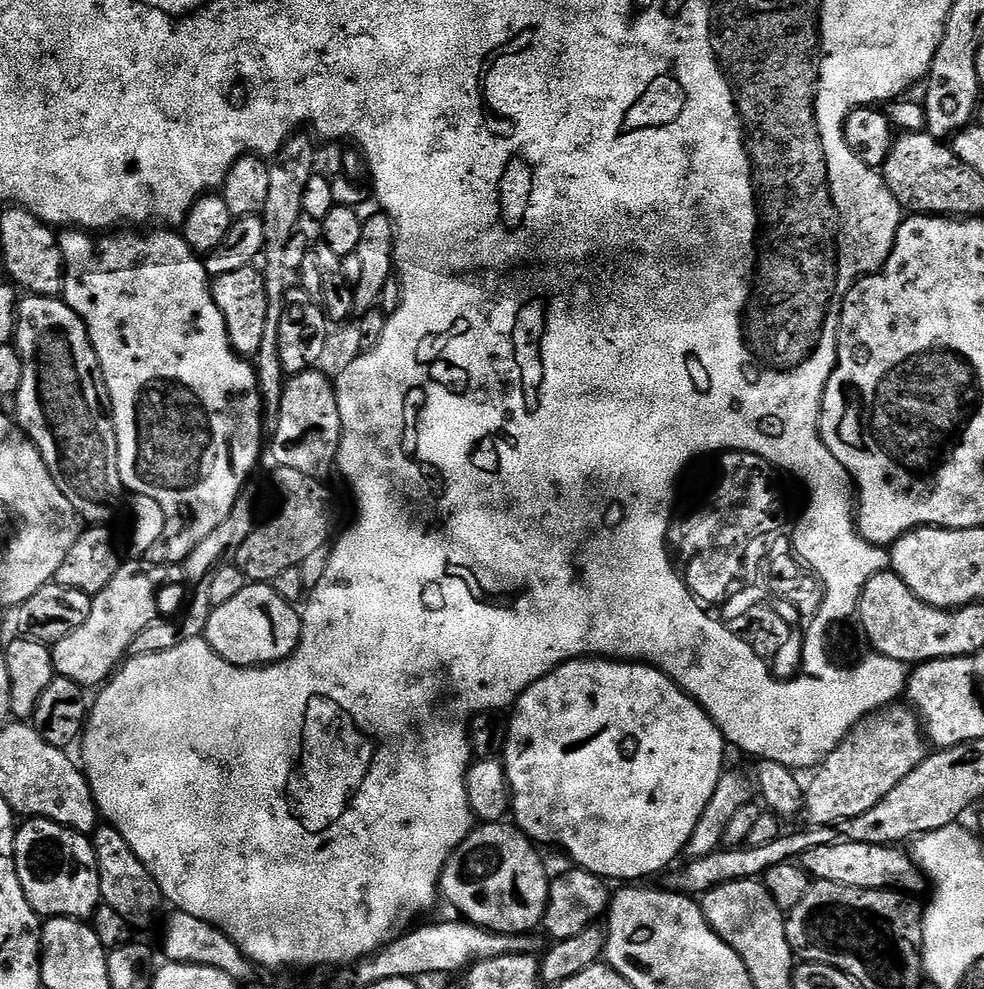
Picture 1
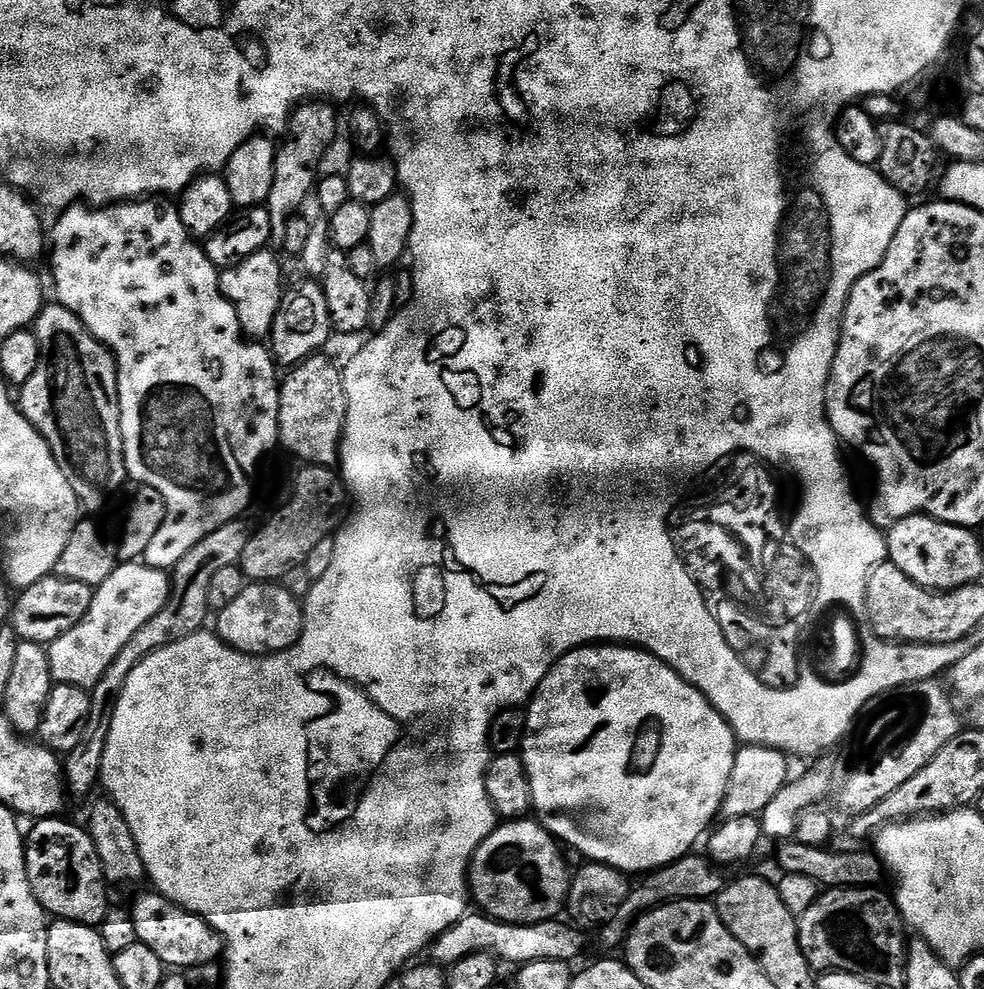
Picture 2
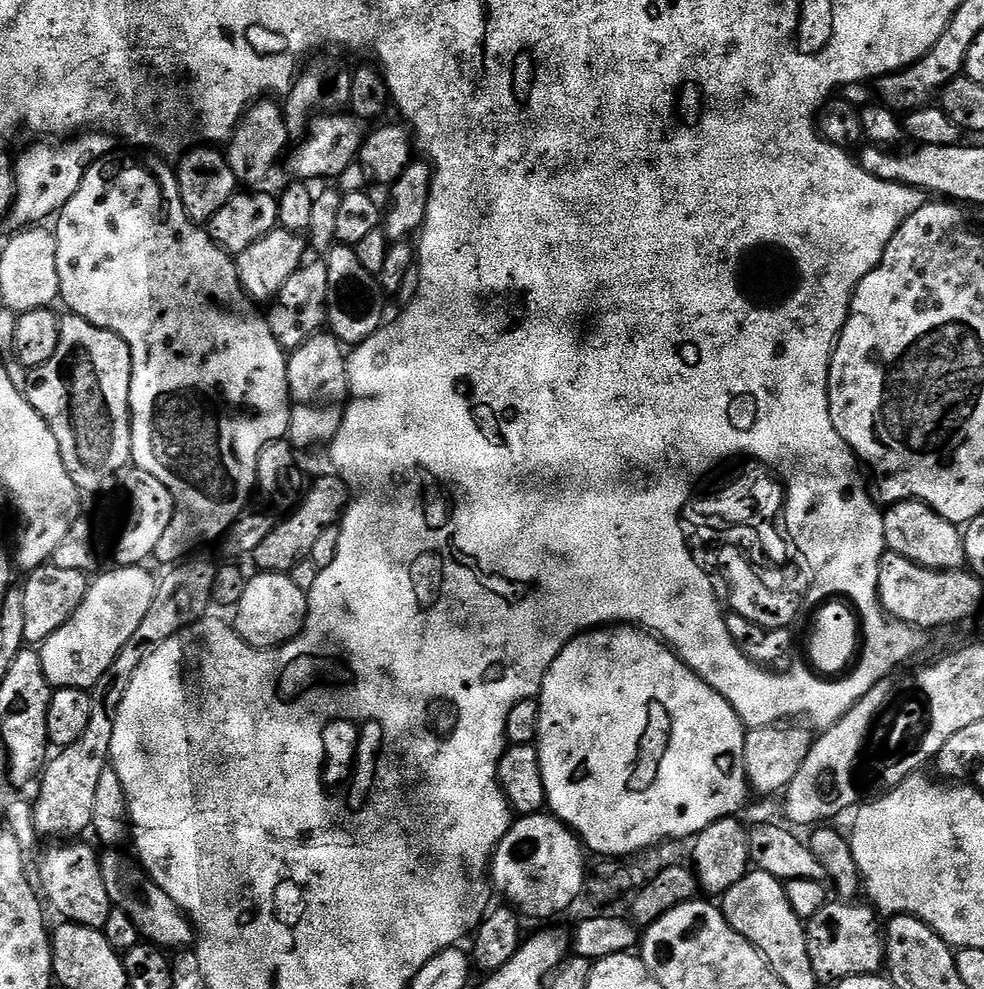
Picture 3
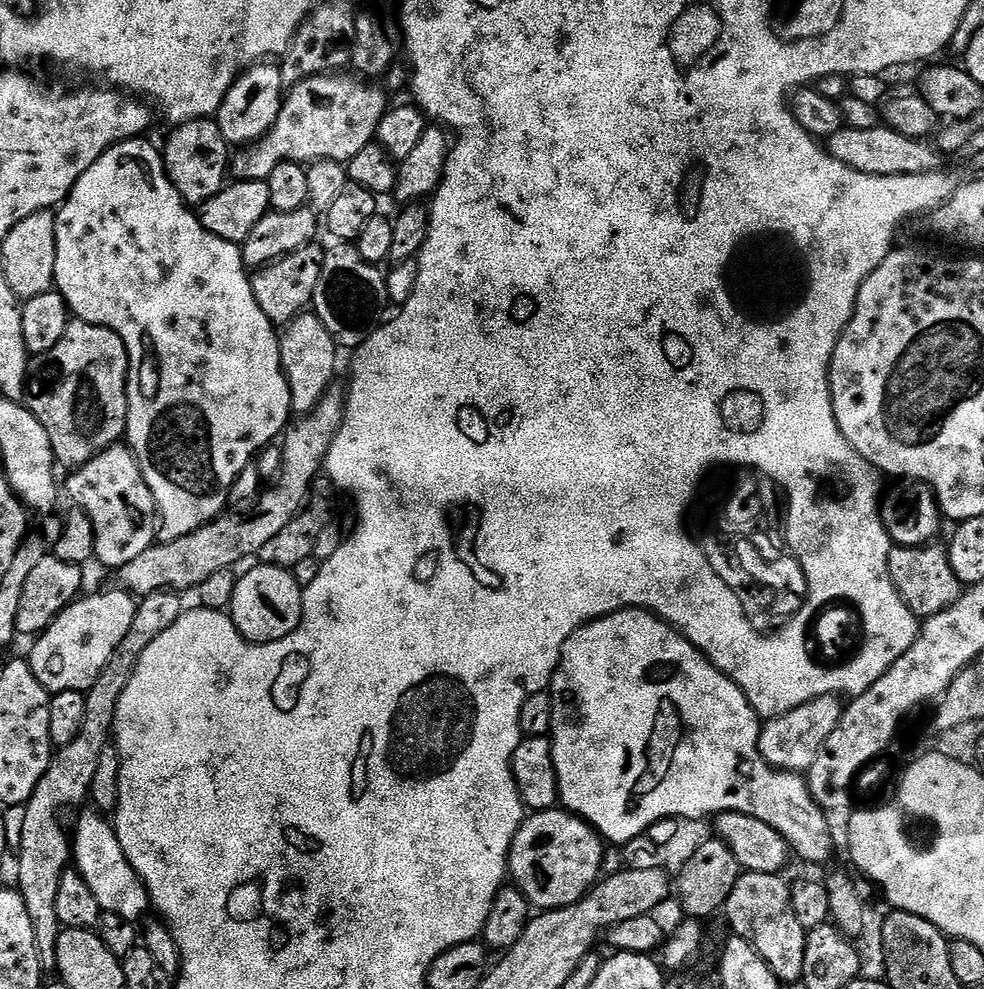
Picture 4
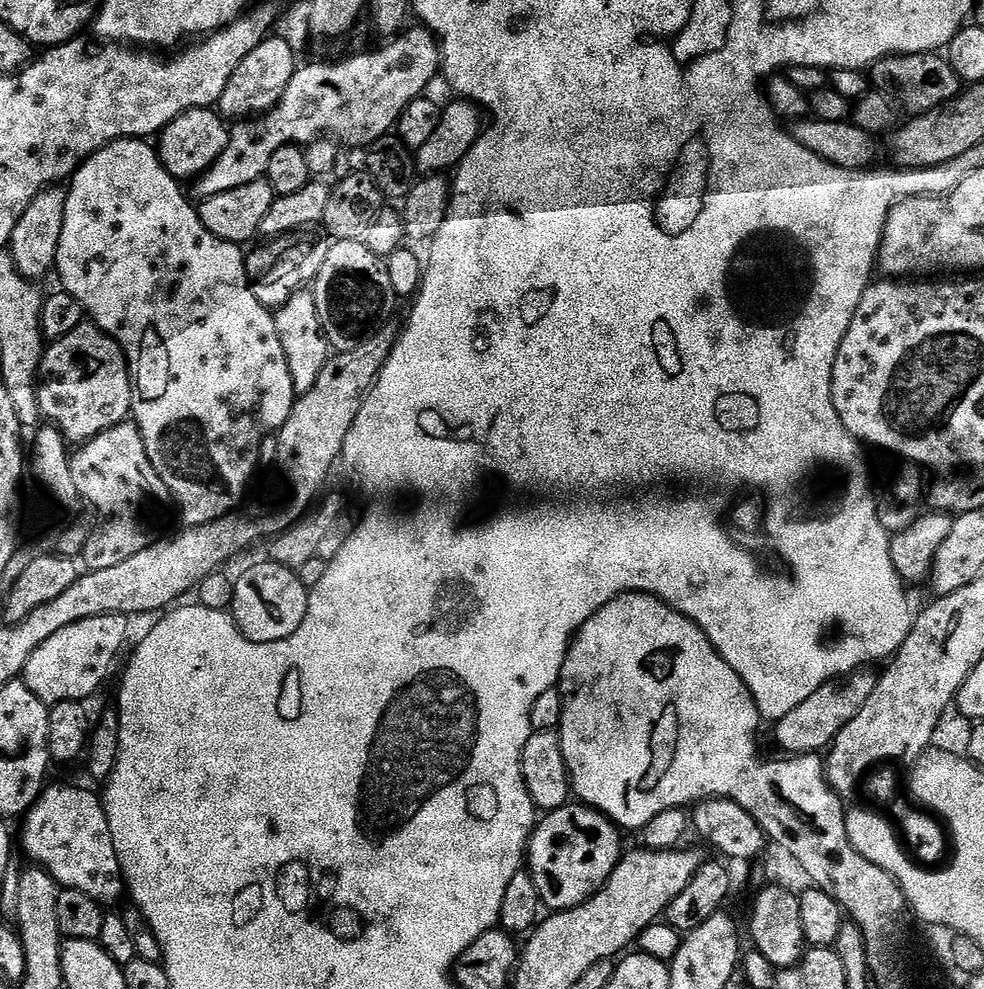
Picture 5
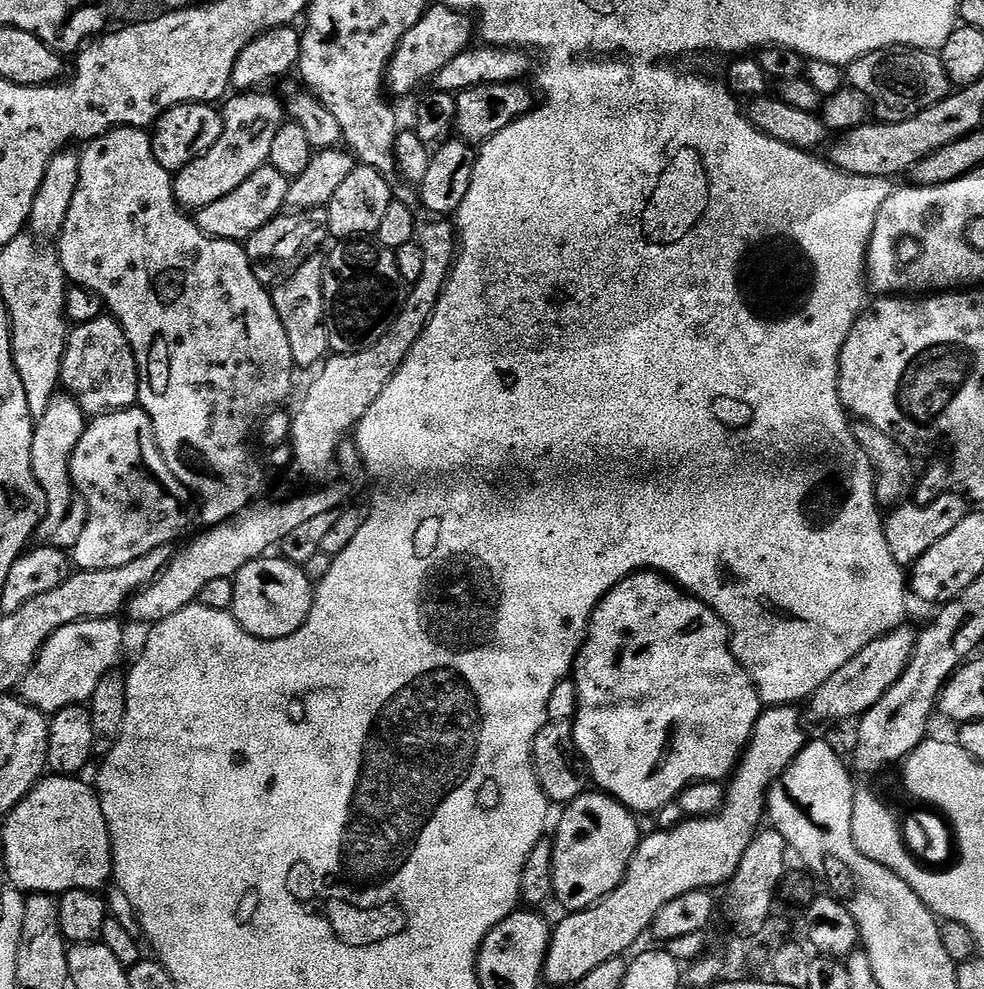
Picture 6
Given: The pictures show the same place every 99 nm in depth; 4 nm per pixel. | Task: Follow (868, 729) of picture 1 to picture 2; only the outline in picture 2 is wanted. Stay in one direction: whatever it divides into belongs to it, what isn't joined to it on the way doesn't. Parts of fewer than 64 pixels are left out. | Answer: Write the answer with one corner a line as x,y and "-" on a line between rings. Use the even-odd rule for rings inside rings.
924,680
924,700
928,700
928,720
924,720
924,728
920,728
920,736
912,740
912,748
904,748
904,756
892,756
892,760
884,760
880,768
872,768
872,772
851,772
847,773
844,785
839,785
840,804
852,816
861,816
866,810
878,806
882,798
887,798
898,790
898,786
903,786
909,778
914,778
946,742
950,742
962,730
960,716
956,713
956,708
952,705
953,697
949,689
943,683
936,680

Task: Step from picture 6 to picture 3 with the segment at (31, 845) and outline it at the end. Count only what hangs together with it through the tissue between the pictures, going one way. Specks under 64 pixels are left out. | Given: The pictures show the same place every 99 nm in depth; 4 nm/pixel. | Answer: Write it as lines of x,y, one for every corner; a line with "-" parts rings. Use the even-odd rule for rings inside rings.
108,850
100,856
102,882
106,882
106,894
110,894
113,905
121,908
138,926
141,937
147,943
155,944
165,950
187,949
194,940
194,929
191,920
184,911
172,901
170,894
162,890
152,880
143,867
131,864
119,851

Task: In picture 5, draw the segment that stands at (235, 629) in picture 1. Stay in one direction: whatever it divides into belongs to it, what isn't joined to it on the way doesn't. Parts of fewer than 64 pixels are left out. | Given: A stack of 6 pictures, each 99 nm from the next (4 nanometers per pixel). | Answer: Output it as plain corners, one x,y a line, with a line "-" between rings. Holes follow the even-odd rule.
263,562
235,577
236,589
230,615
247,640
254,642
278,642
290,638
302,618
306,618
309,589
302,586
299,575
281,564

